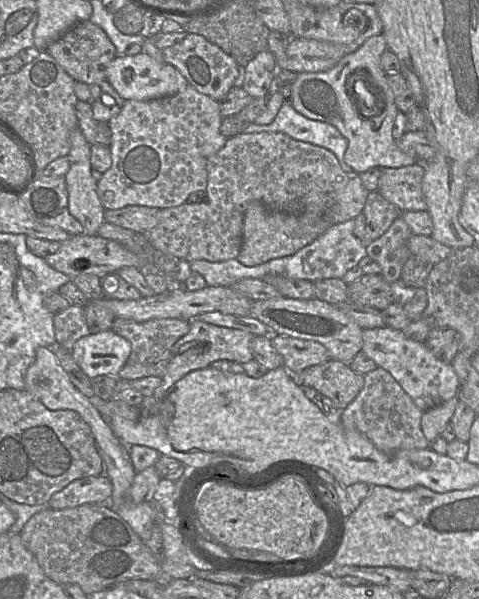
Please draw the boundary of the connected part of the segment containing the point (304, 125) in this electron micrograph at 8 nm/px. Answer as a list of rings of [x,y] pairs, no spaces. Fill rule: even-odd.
[[[285,101],[272,123],[268,125],[248,123],[242,131],[242,133],[259,132],[281,132],[297,141],[324,147],[335,154],[344,171],[353,171],[344,160],[348,141],[340,131],[329,123],[303,116],[293,108],[290,101]]]

